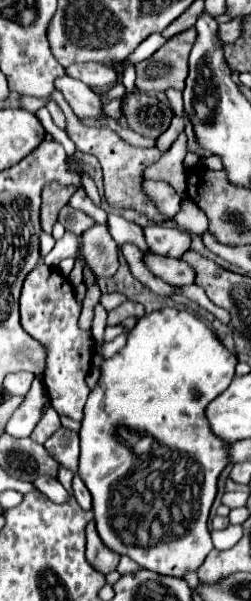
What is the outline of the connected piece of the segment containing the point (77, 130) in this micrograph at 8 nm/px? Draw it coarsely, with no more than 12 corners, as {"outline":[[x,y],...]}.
{"outline":[[54,90],[68,138],[98,156],[108,204],[168,218],[146,196],[144,168],[158,148],[128,146],[110,130],[88,130]]}

